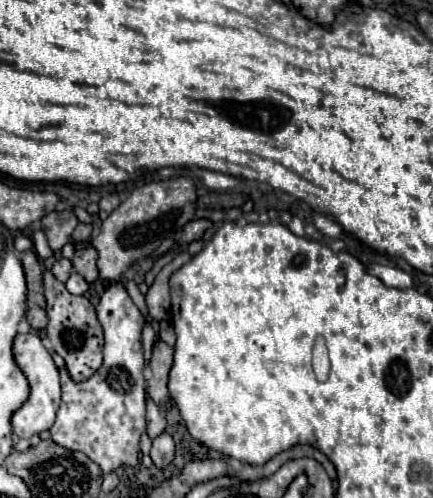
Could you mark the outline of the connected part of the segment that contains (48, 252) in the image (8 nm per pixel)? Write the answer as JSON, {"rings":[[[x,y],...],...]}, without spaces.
{"rings":[[[34,227],[34,231],[32,231],[32,239],[34,239],[34,249],[36,249],[36,253],[38,253],[40,257],[52,257],[52,255],[54,255],[52,249],[48,247],[46,235],[42,233],[40,227]]]}

